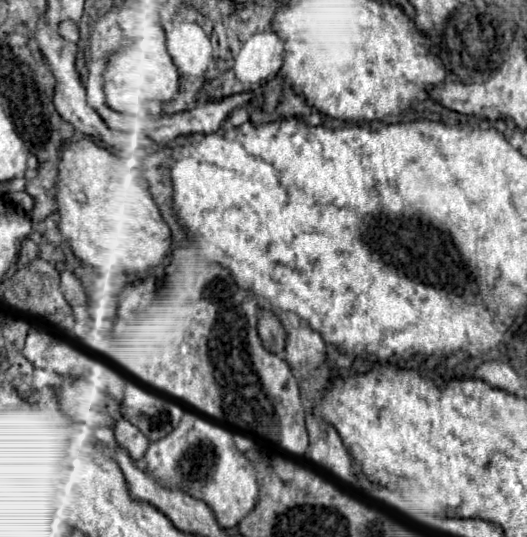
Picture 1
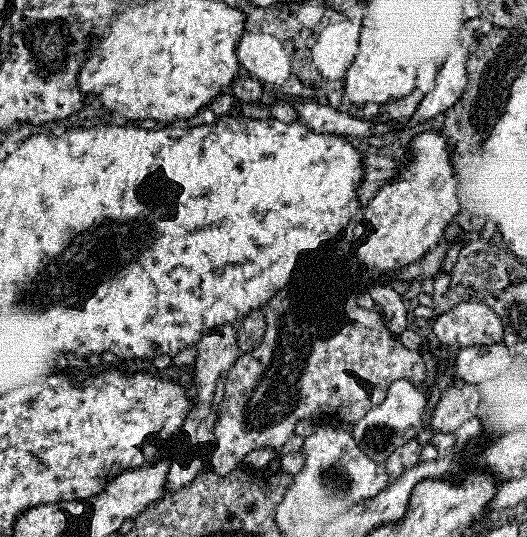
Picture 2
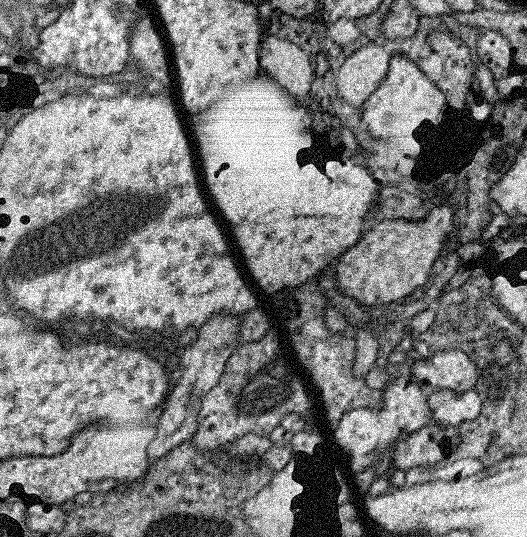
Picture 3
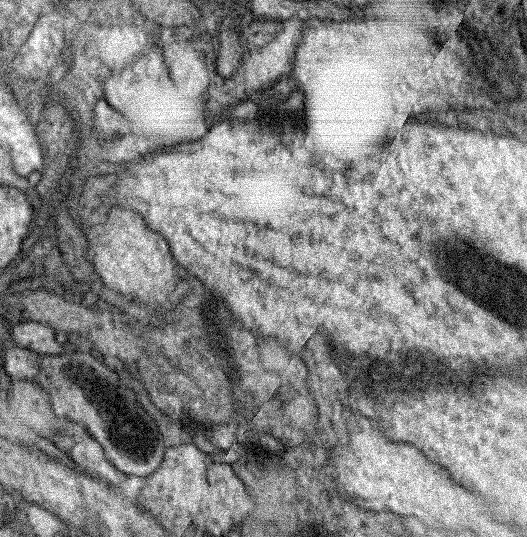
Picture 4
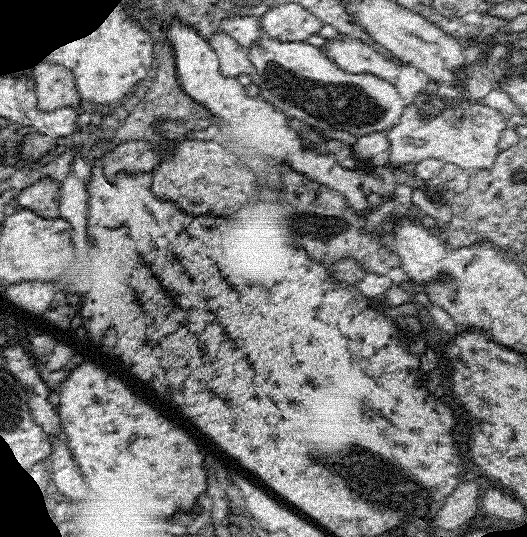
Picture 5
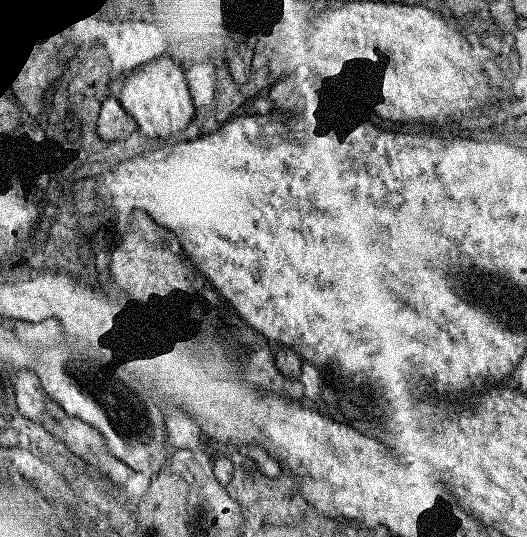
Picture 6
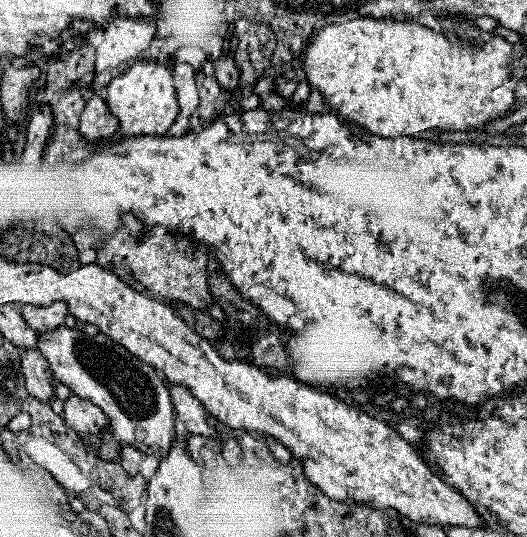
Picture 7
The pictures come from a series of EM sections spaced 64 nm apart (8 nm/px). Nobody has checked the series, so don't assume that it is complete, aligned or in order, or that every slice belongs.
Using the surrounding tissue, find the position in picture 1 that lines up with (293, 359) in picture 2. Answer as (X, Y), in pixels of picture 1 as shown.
(229, 365)

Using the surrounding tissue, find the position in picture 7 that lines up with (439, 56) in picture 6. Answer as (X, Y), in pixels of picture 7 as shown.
(429, 72)

